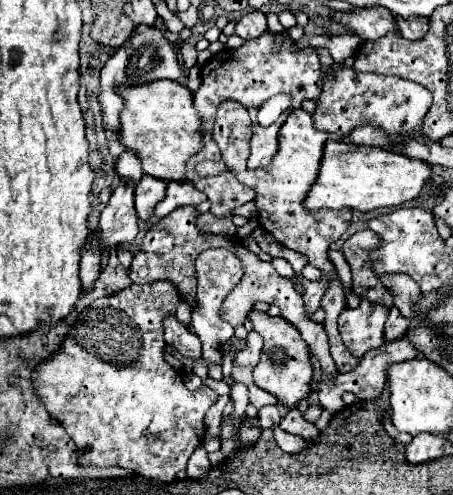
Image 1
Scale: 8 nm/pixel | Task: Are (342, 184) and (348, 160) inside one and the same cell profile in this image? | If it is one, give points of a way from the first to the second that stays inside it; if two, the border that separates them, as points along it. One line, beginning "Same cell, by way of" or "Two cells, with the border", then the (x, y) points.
Same cell, by way of (355, 182)

